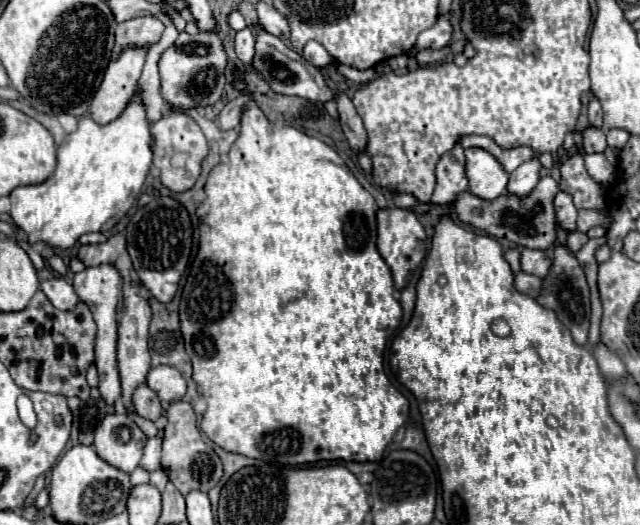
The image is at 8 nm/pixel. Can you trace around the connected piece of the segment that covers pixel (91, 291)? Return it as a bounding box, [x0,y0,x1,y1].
[74,264,122,404]

